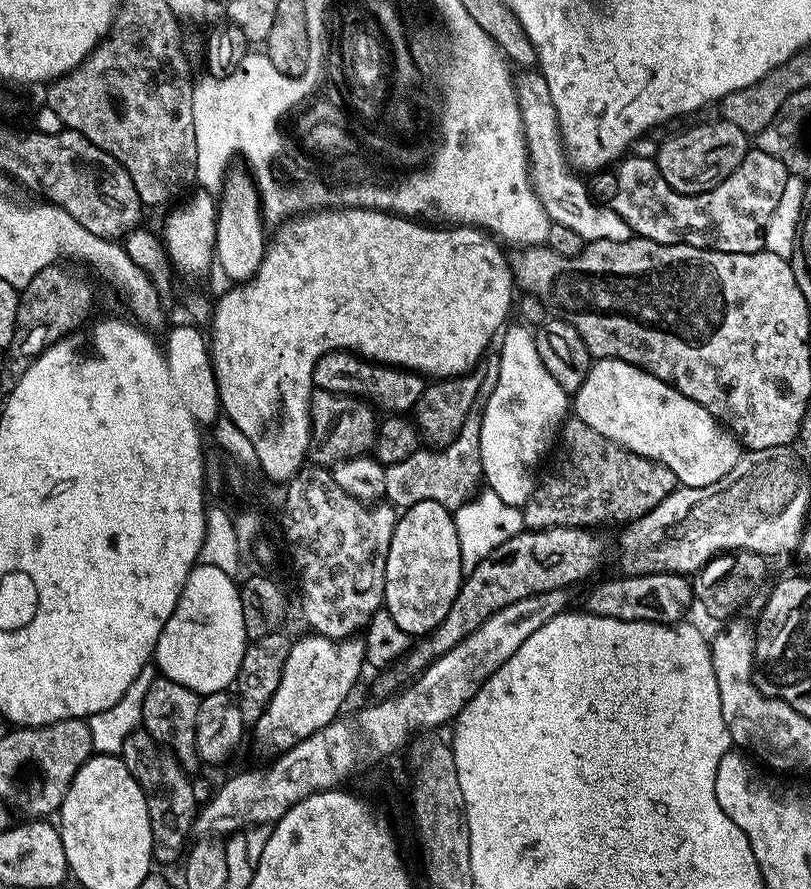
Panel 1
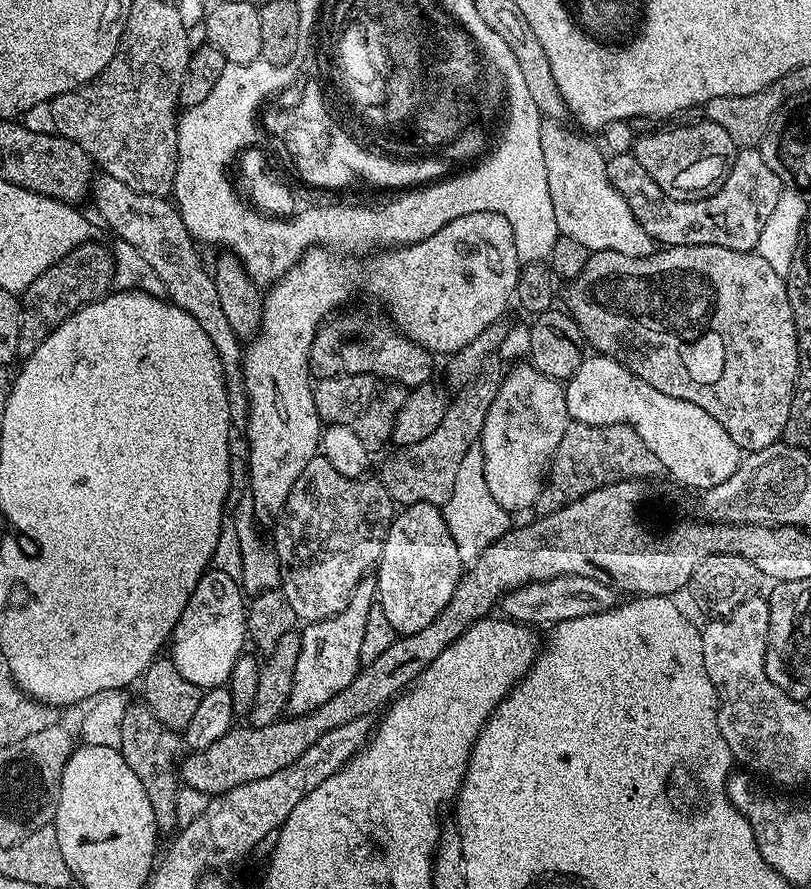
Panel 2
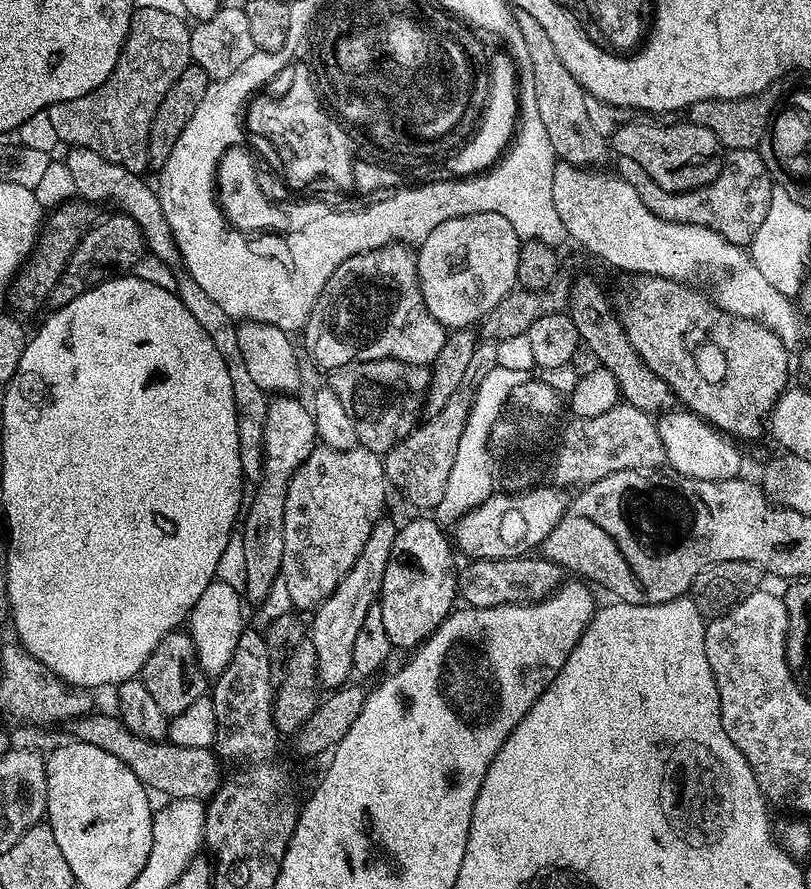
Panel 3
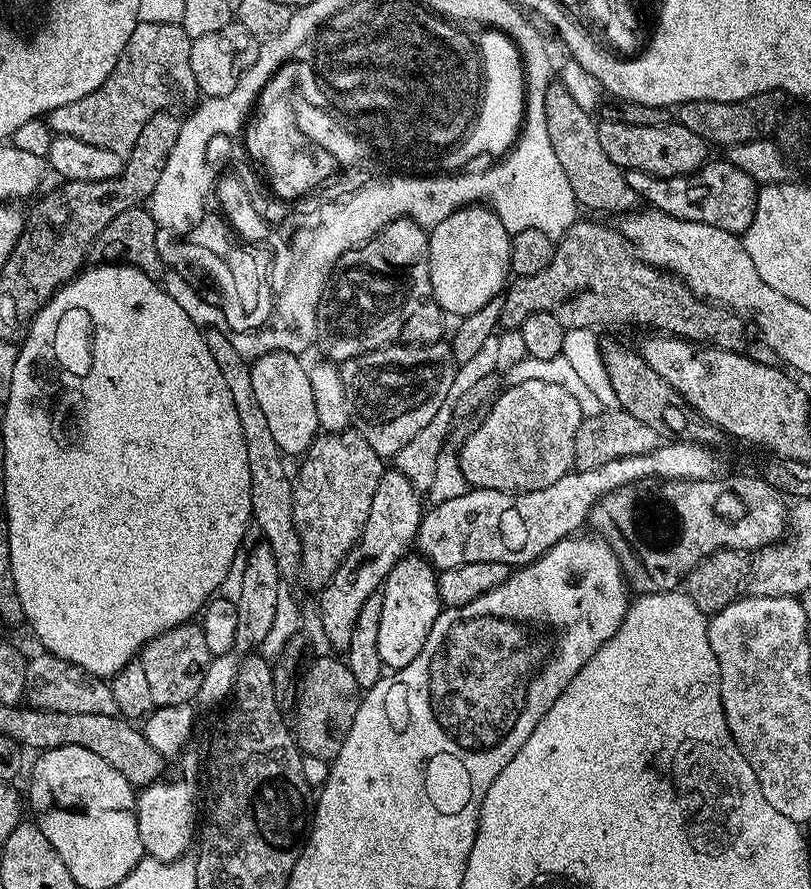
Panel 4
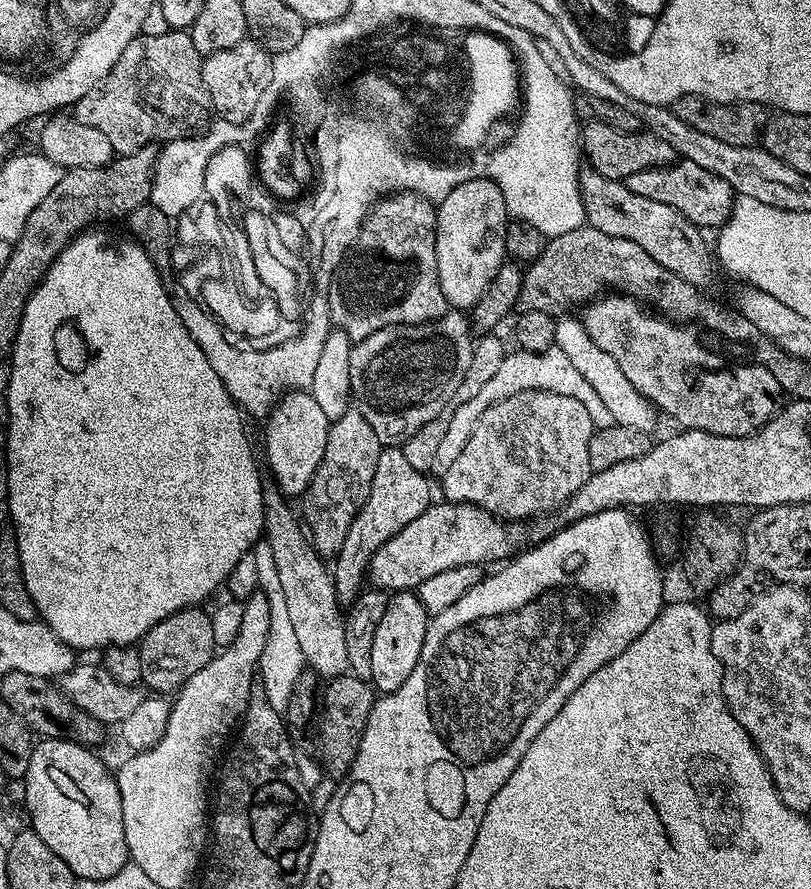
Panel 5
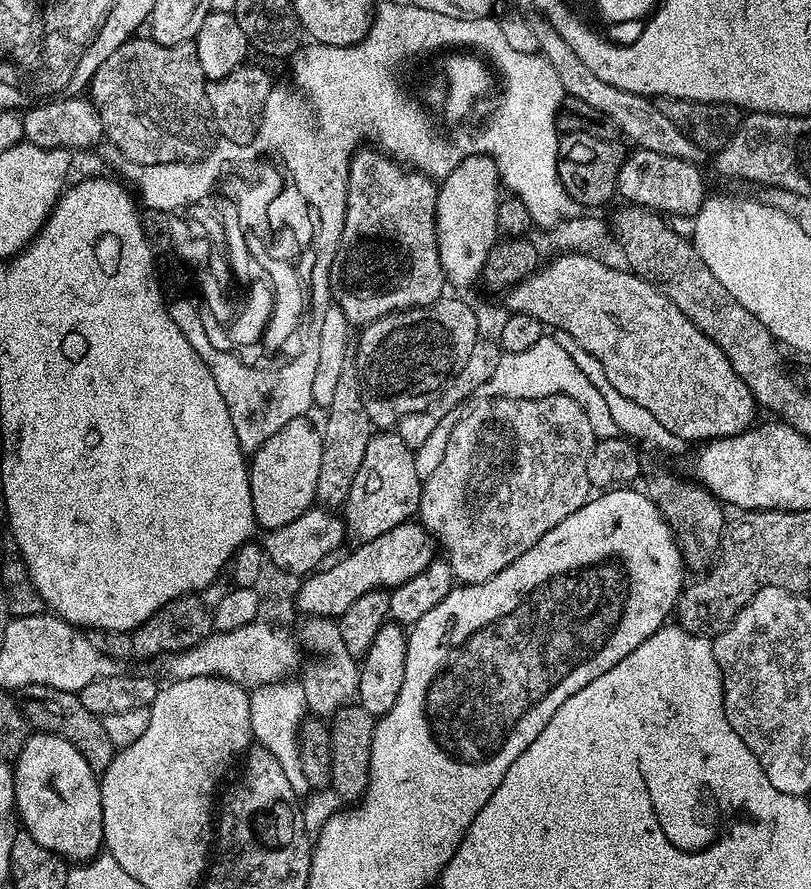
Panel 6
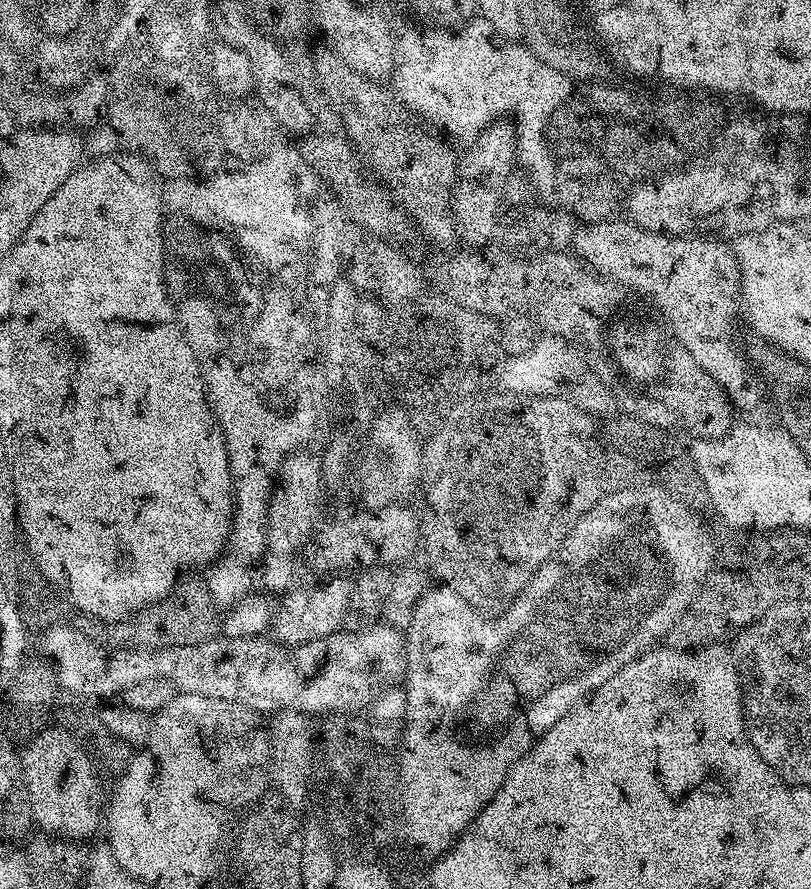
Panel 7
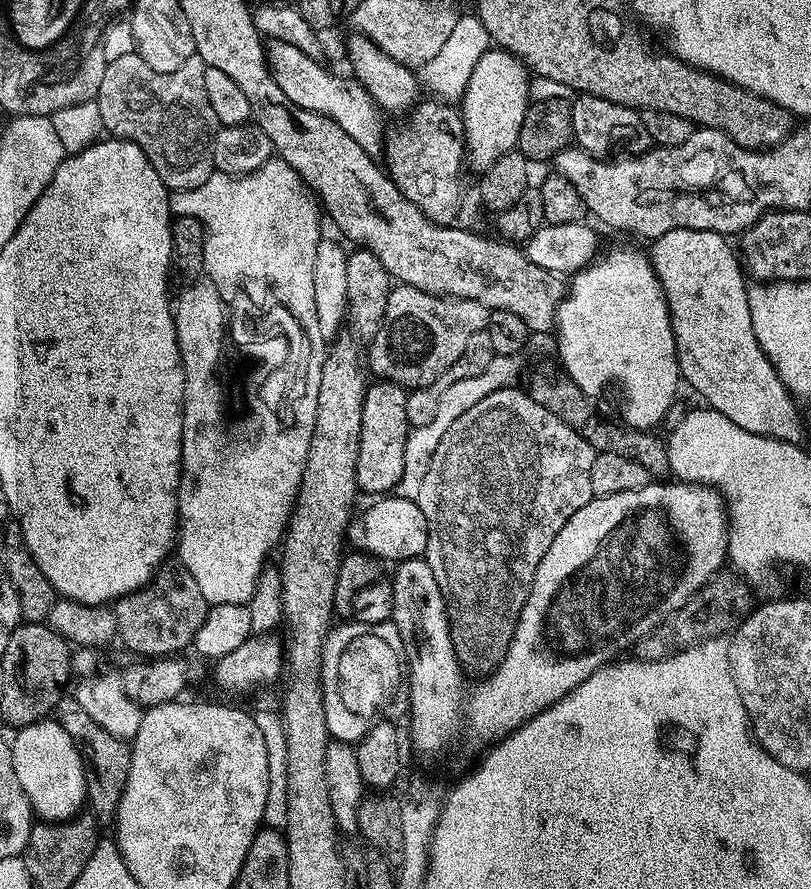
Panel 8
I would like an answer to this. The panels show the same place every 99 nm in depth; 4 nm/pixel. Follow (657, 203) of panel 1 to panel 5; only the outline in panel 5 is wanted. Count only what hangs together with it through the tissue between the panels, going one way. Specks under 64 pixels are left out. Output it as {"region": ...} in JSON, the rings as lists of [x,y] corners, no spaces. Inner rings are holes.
{"region":[[[683,158],[658,168],[638,170],[638,174],[630,174],[626,181],[628,189],[642,198],[650,198],[650,202],[662,202],[666,206],[674,206],[678,214],[682,214],[690,223],[701,230],[718,230],[730,218],[734,193],[726,178],[718,178],[718,174],[710,174],[710,170],[702,170],[694,162]]]}

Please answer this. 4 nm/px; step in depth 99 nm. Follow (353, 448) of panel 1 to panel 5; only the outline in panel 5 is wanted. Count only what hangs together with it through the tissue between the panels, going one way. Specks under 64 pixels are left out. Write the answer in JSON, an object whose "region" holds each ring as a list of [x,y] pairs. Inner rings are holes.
{"region":[[[449,310],[445,316],[430,321],[429,324],[399,324],[383,328],[371,335],[355,341],[349,350],[349,372],[351,403],[359,411],[374,434],[378,434],[381,445],[400,446],[409,440],[422,426],[426,426],[438,414],[442,414],[442,406],[454,398],[462,377],[470,366],[474,333],[469,317],[460,310]],[[378,341],[383,348],[376,352],[372,347]]]}

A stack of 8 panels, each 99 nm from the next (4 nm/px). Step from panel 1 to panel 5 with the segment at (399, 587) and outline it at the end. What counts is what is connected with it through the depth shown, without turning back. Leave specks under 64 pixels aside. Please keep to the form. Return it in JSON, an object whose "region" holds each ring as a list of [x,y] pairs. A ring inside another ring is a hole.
{"region":[[[405,590],[389,595],[386,614],[382,614],[382,622],[378,622],[378,630],[374,634],[374,647],[370,650],[370,683],[377,693],[396,692],[402,686],[402,682],[410,678],[414,666],[418,666],[429,623],[428,611],[422,606],[415,591]]]}

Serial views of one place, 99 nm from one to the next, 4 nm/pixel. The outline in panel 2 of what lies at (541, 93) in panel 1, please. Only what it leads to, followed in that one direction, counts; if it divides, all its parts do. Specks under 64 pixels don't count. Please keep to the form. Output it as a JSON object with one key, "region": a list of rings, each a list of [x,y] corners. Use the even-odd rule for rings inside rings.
{"region":[[[545,119],[542,126],[542,158],[546,158],[546,182],[550,186],[550,202],[554,202],[554,222],[558,222],[558,230],[562,236],[566,238],[574,238],[574,242],[582,242],[582,246],[588,248],[589,253],[601,252],[602,250],[614,250],[621,252],[627,256],[648,256],[654,251],[654,241],[650,238],[650,234],[646,234],[646,230],[642,230],[642,226],[634,218],[634,214],[630,210],[630,206],[626,204],[626,198],[622,198],[622,194],[618,192],[610,182],[608,177],[608,162],[605,153],[600,153],[600,148],[592,140],[583,140],[576,133],[571,132],[565,125],[558,120]]]}

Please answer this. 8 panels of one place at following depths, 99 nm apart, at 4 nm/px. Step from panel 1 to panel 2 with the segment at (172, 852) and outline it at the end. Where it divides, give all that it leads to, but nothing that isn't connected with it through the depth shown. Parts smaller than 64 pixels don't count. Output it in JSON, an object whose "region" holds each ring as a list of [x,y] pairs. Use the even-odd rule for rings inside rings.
{"region":[[[143,702],[129,703],[125,718],[122,719],[121,730],[119,750],[122,758],[126,758],[126,766],[130,766],[130,770],[138,774],[142,786],[146,786],[146,798],[150,798],[150,806],[154,806],[157,829],[161,833],[171,833],[178,824],[176,791],[182,786],[178,775],[178,757],[181,755],[180,748],[182,749],[181,733],[175,728],[162,726],[162,722],[154,718],[154,710],[150,710],[150,706]]]}

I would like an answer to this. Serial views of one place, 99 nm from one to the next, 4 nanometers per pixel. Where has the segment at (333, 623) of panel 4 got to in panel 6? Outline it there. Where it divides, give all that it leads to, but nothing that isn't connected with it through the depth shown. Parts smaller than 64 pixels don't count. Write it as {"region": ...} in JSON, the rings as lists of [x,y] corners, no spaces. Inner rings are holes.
{"region":[[[380,430],[366,448],[366,458],[358,468],[354,486],[342,505],[346,532],[356,542],[373,540],[399,524],[407,524],[419,513],[422,481],[416,465],[416,452],[395,431]]]}

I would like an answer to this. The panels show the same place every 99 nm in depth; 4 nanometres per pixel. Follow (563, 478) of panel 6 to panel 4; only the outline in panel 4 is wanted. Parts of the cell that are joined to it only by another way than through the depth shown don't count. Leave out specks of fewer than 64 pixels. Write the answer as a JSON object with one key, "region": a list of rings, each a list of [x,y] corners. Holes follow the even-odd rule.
{"region":[[[526,381],[508,384],[505,389],[459,449],[462,474],[472,488],[503,492],[543,490],[573,471],[574,438],[585,416],[574,394],[562,386]]]}

